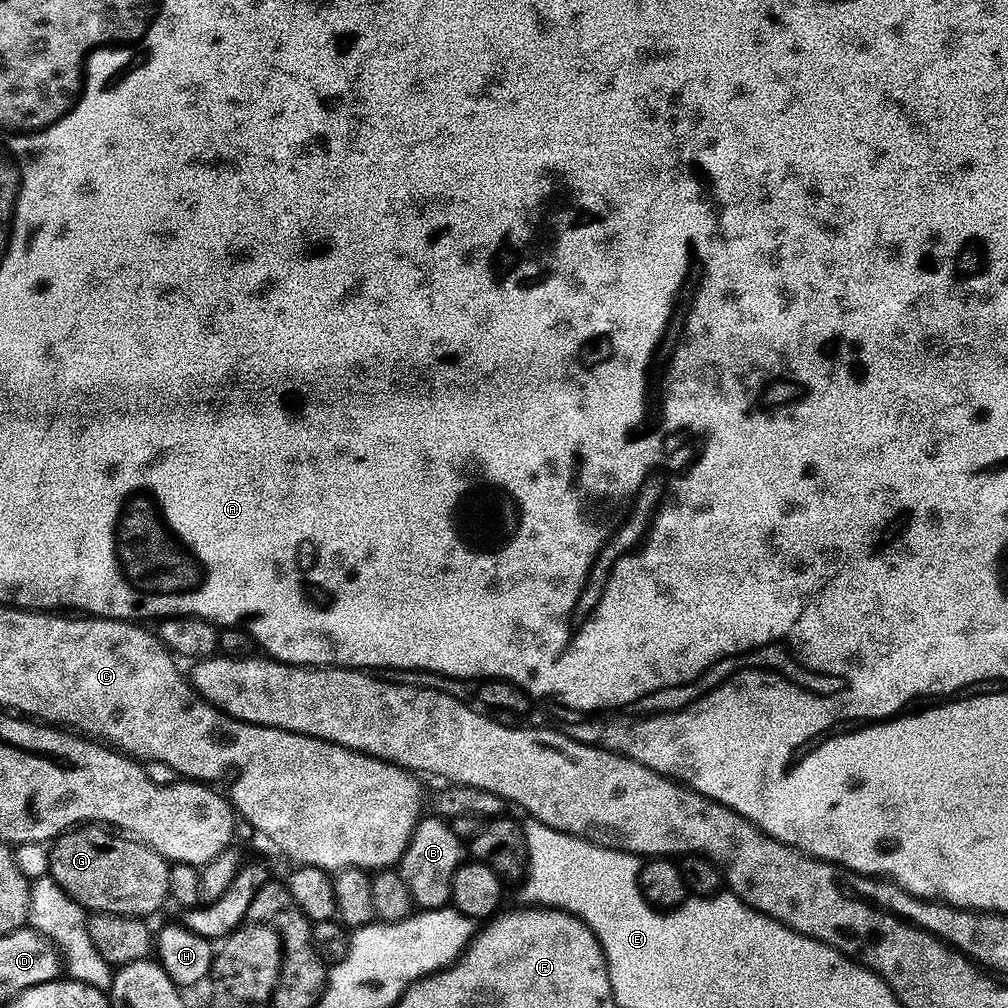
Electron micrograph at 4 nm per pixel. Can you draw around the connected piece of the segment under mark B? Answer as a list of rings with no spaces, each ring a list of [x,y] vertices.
[[[431,814],[416,823],[410,842],[402,854],[398,871],[417,909],[443,908],[452,898],[452,879],[466,860],[465,841],[454,834],[451,823]]]

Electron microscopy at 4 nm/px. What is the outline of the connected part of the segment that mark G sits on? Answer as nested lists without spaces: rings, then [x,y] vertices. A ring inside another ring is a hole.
[[[77,826],[67,832],[60,833],[55,840],[50,844],[50,875],[56,880],[58,886],[65,891],[70,898],[77,901],[85,910],[91,910],[92,912],[113,912],[119,916],[139,916],[141,918],[149,918],[160,907],[163,906],[164,900],[169,899],[168,894],[168,869],[170,867],[169,861],[165,860],[163,856],[160,856],[157,852],[149,846],[149,844],[142,844],[135,838],[129,838],[124,834],[117,834],[115,831],[109,830],[104,826]]]

